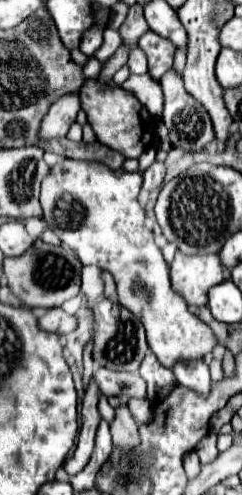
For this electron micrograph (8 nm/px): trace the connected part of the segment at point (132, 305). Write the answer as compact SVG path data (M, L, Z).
M65 158L43 180L41 206L49 228L65 246L77 252L83 264L93 264L113 274L119 304L141 320L149 348L171 370L179 362L203 360L217 346L217 338L205 322L187 310L183 298L171 290L167 262L153 240L153 232L145 228L145 210L137 202L141 182L143 176L139 172L111 170L101 162Z

